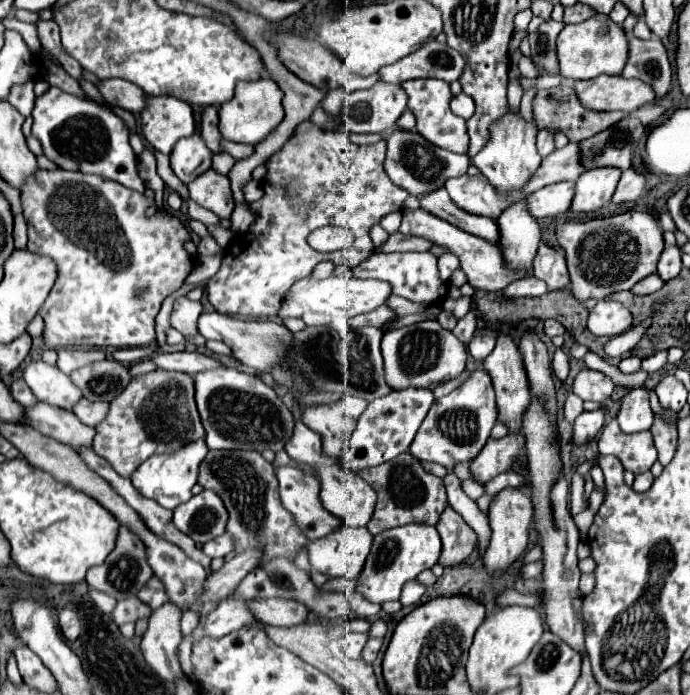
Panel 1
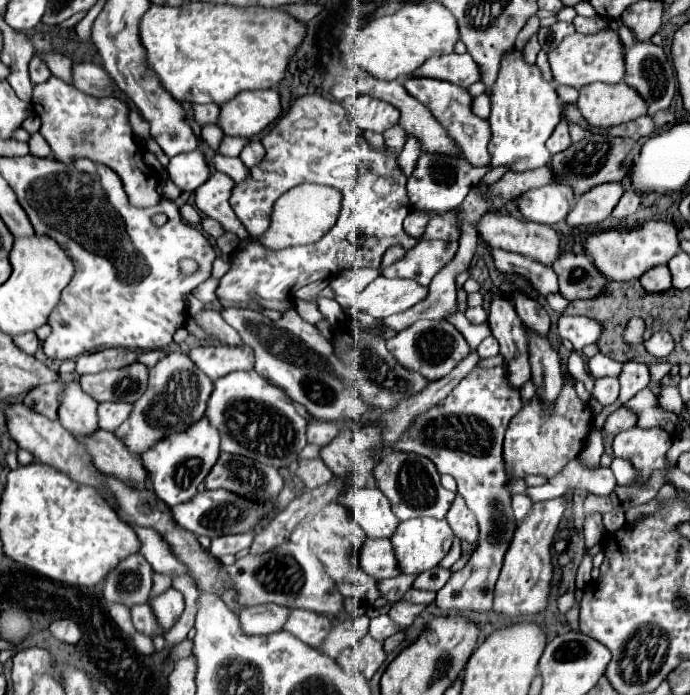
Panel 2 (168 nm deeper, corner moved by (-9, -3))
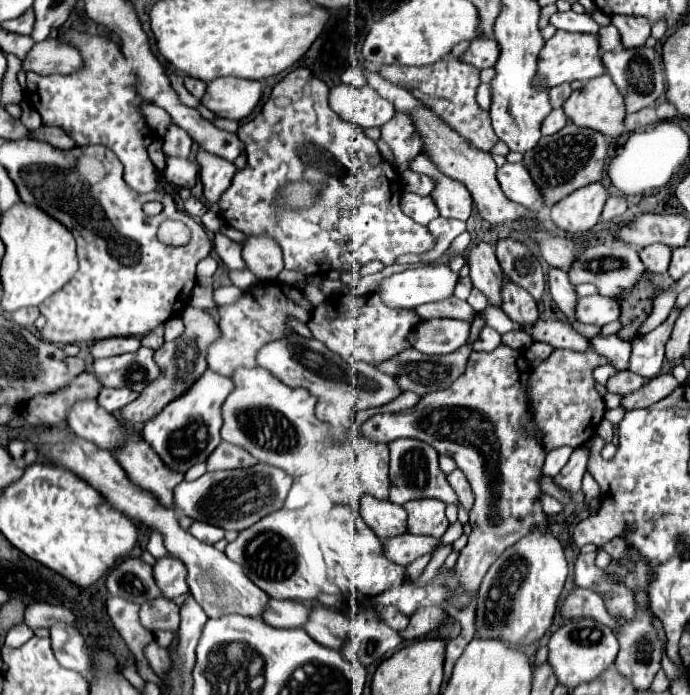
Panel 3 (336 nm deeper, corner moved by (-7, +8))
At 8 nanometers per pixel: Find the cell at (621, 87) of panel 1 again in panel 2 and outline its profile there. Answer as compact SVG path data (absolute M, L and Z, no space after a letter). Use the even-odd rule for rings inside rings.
M591 83L579 89L577 109L589 127L609 129L647 113L647 103L627 83Z

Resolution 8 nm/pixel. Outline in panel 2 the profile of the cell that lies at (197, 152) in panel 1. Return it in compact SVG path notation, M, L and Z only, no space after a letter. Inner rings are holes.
M195 149L191 153L181 153L173 157L167 165L167 173L181 191L195 191L209 179L209 165L203 153Z

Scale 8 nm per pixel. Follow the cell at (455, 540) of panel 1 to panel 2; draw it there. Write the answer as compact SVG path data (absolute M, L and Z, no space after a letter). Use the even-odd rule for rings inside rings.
M461 495L455 497L449 513L447 513L447 523L451 525L453 533L461 539L461 541L469 541L469 543L477 543L479 537L479 527L477 527L477 519L475 515L469 511L469 507L465 507L465 501L461 501Z

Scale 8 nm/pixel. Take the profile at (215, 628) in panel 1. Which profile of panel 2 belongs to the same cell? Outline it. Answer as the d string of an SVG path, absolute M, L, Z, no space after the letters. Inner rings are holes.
M257 605L257 607L245 607L245 611L239 615L241 627L249 635L269 635L283 631L285 619L289 617L289 607L281 605Z

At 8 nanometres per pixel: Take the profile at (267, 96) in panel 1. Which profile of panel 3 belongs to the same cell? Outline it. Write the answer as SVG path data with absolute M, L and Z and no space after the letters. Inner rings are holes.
M229 76L227 80L213 80L207 86L207 92L201 102L215 116L239 122L253 114L261 96L263 96L261 82Z

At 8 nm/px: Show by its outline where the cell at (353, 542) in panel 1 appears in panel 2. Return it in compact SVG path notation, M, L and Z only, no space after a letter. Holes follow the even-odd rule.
M367 539L361 549L359 563L361 563L363 571L367 571L371 577L375 577L379 581L397 577L401 573L389 539Z

